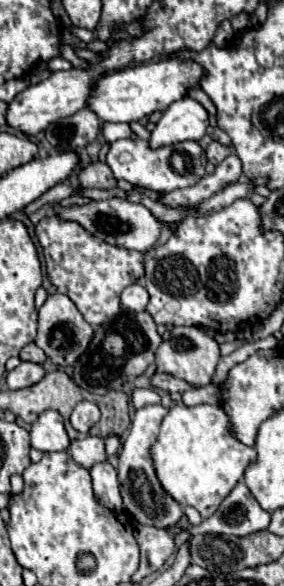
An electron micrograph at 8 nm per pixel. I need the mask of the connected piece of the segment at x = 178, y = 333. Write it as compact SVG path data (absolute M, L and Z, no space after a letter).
M182 326L174 328L168 332L168 338L156 350L158 370L186 380L188 384L192 384L192 388L202 388L212 382L218 360L220 360L220 350L216 340L210 338L200 328L182 328Z

